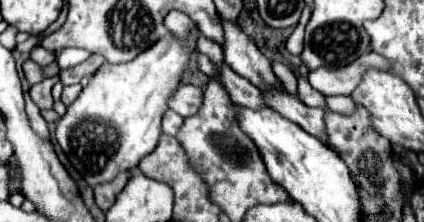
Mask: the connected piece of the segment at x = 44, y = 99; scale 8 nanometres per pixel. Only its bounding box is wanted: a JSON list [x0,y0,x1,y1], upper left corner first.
[29,77,59,109]

